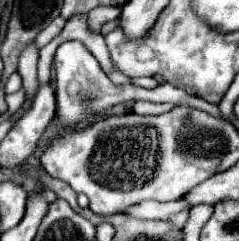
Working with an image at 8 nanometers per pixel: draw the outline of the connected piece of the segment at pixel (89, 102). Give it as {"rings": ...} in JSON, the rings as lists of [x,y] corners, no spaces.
{"rings":[[[66,41],[58,47],[58,53],[54,55],[54,65],[56,65],[56,95],[58,95],[58,105],[56,105],[56,117],[64,129],[74,129],[80,123],[86,123],[88,117],[98,117],[106,109],[118,105],[118,103],[128,103],[128,101],[154,101],[154,103],[174,103],[174,105],[188,105],[188,107],[198,107],[202,111],[208,111],[215,117],[222,118],[216,105],[210,105],[204,99],[188,95],[184,89],[176,89],[170,83],[162,83],[156,89],[142,89],[132,83],[128,85],[116,85],[110,81],[110,77],[104,73],[100,67],[98,59],[84,47],[82,41]]]}

